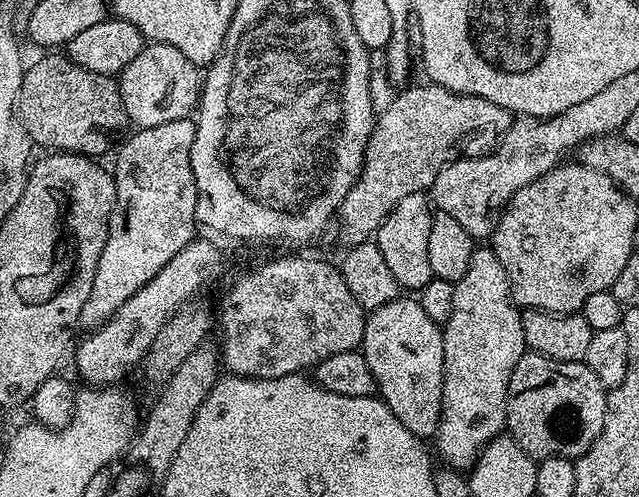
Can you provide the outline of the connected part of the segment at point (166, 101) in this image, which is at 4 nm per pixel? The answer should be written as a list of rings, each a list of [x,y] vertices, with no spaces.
[[[145,43],[144,49],[120,72],[118,77],[120,93],[122,94],[122,106],[126,110],[129,121],[137,129],[150,126],[162,126],[162,122],[174,122],[175,120],[187,120],[197,111],[200,103],[200,90],[202,87],[202,72],[197,64],[190,62],[182,50],[174,50],[174,46],[165,44]]]

